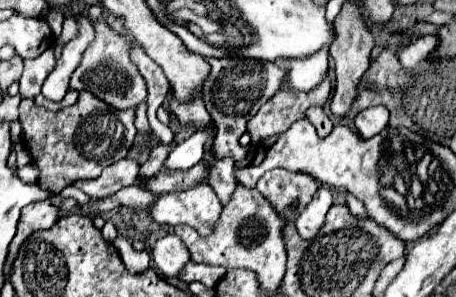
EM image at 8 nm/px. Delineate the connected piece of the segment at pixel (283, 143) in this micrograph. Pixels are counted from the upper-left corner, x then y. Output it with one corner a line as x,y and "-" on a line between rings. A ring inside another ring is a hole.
298,119
290,125
288,131
260,141
256,145
256,155
254,155
252,163
246,165
244,169
236,171
236,179
244,187
252,189
252,187
256,187
258,179
270,169
284,167
290,171
304,171
304,173
310,173
312,177
316,177
322,185
326,183
330,187
348,189
356,199
360,199
364,203
370,217
376,223
380,223
382,227
386,227
388,231
392,231
398,239
402,239
402,241
420,239
430,229
420,229
420,227
416,227
416,223
412,219
404,219
400,213
396,213
384,201
384,197
380,193
384,189
384,185
380,183
380,169
378,169
378,161
382,157
381,145
379,134
372,139
362,139
348,125
334,125
334,129
328,137
320,138
314,125
308,119

